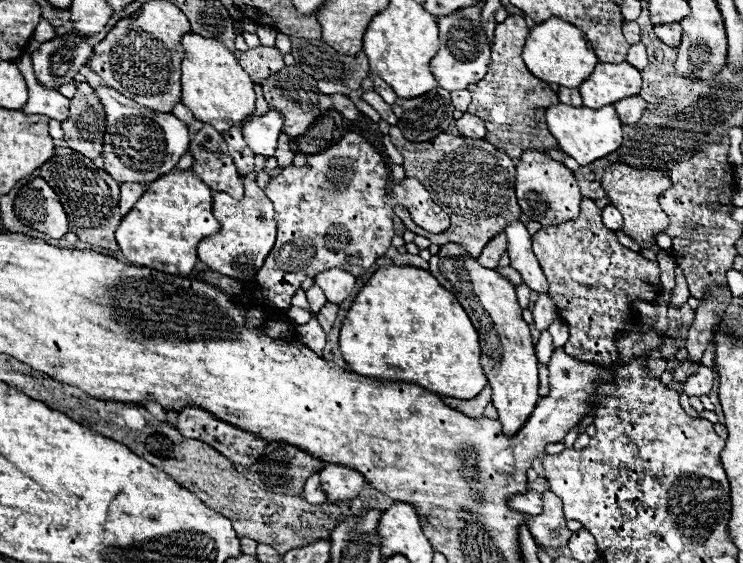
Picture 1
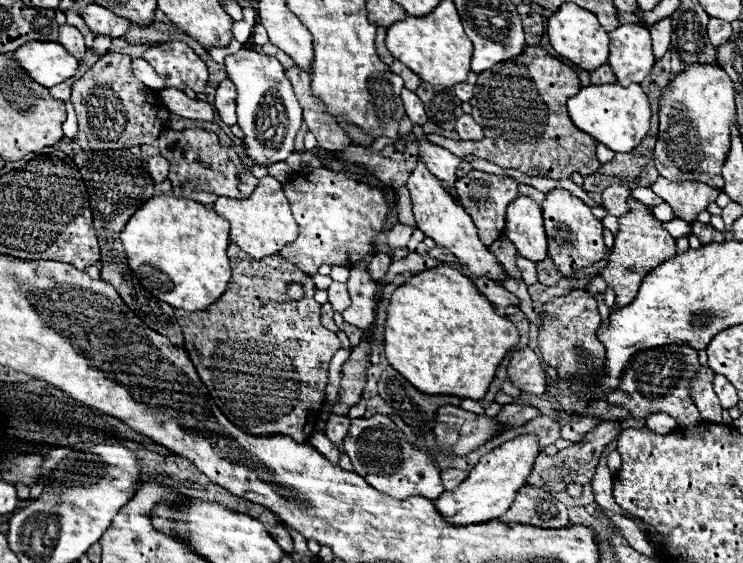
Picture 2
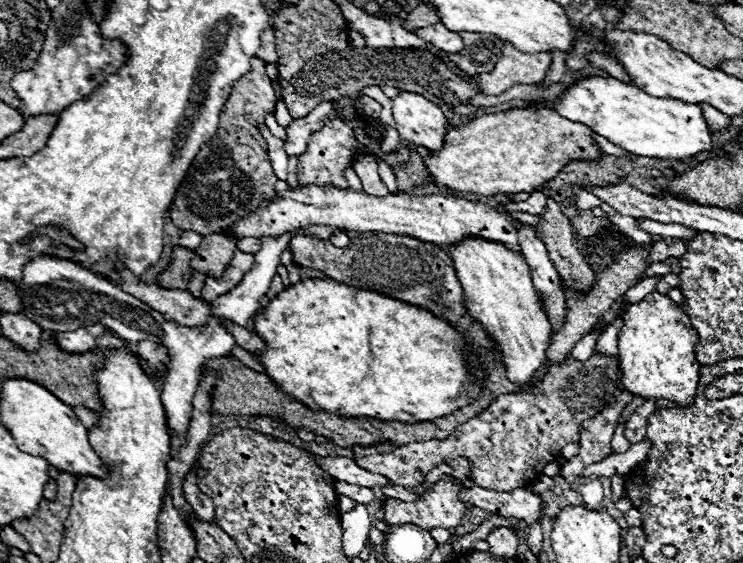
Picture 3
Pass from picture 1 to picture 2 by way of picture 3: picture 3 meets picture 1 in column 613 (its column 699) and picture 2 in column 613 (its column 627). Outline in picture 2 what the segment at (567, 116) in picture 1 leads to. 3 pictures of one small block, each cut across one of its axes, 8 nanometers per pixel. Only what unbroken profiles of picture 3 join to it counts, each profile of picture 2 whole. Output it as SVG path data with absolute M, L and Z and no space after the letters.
M600 84L582 88L568 100L568 114L576 128L606 144L614 152L634 150L650 132L650 100L640 84L622 88L620 84Z

